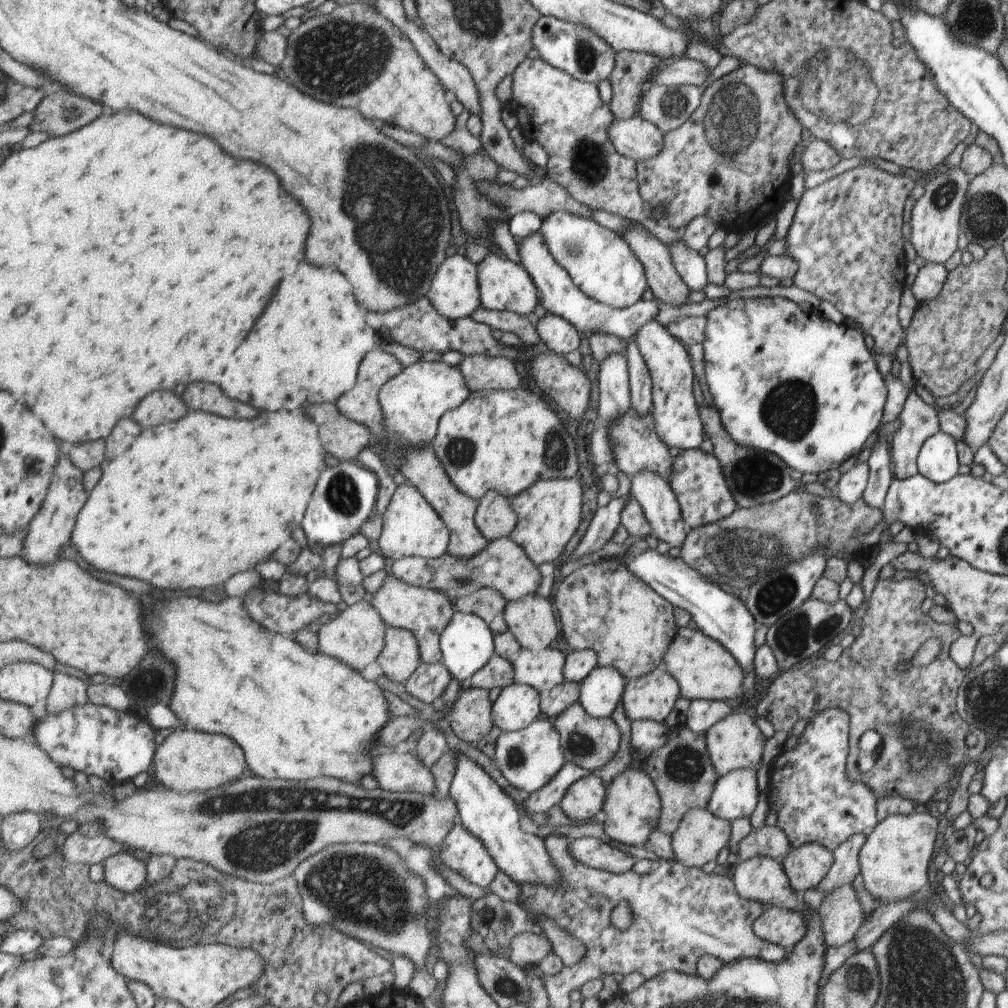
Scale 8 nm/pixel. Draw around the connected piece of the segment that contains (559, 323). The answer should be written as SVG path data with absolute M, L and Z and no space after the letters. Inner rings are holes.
M550 313L545 314L545 317L537 322L535 330L541 342L545 343L547 349L555 354L573 352L573 350L577 350L577 346L581 342L579 334L575 332L576 328L571 322L565 322L563 317Z

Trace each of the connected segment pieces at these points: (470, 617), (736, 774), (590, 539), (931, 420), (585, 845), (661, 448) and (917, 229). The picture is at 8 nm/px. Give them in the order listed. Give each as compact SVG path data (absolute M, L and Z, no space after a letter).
M453 610L452 618L441 632L439 646L442 654L441 664L452 679L460 684L465 684L472 675L480 671L492 659L491 654L493 654L491 632L485 622L473 614L461 613L456 610Z
M741 768L718 776L706 809L729 820L750 817L759 803L756 769Z
M628 492L621 498L615 499L613 497L607 504L597 507L587 530L585 530L585 534L583 534L583 538L573 550L570 559L575 560L581 558L584 554L599 550L613 537L621 522L620 512L629 498L631 498L631 494Z
M914 391L907 394L897 416L899 428L888 438L895 479L905 480L918 474L916 457L923 442L940 431L936 414L936 405L925 404Z
M581 838L570 845L572 855L575 855L580 864L593 869L600 869L612 874L630 871L636 859L597 838Z
M632 407L628 411L623 412L610 424L611 432L611 456L617 464L617 471L622 472L627 477L631 478L637 472L653 472L663 480L669 480L669 474L673 472L673 458L669 456L668 446L656 436L655 426L650 414L640 416Z
M959 168L937 174L925 184L925 192L914 203L909 225L909 242L915 254L925 263L944 263L957 248L957 234L960 230L960 217L963 211L964 195L970 178Z

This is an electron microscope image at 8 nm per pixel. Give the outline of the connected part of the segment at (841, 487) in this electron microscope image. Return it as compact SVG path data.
M852 462L841 471L837 482L836 498L843 504L853 504L862 498L863 490L867 486L868 468L866 462Z

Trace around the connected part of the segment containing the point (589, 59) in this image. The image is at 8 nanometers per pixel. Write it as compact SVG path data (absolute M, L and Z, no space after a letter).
M541 15L532 28L532 48L546 64L567 72L569 76L585 83L597 84L608 77L615 67L616 52L607 41L597 37L591 29L572 21Z

